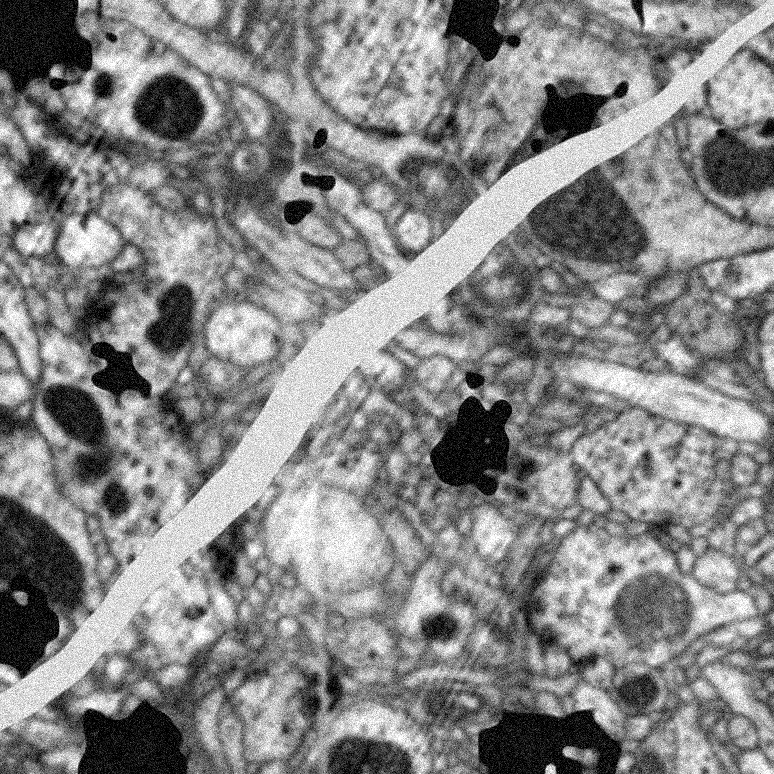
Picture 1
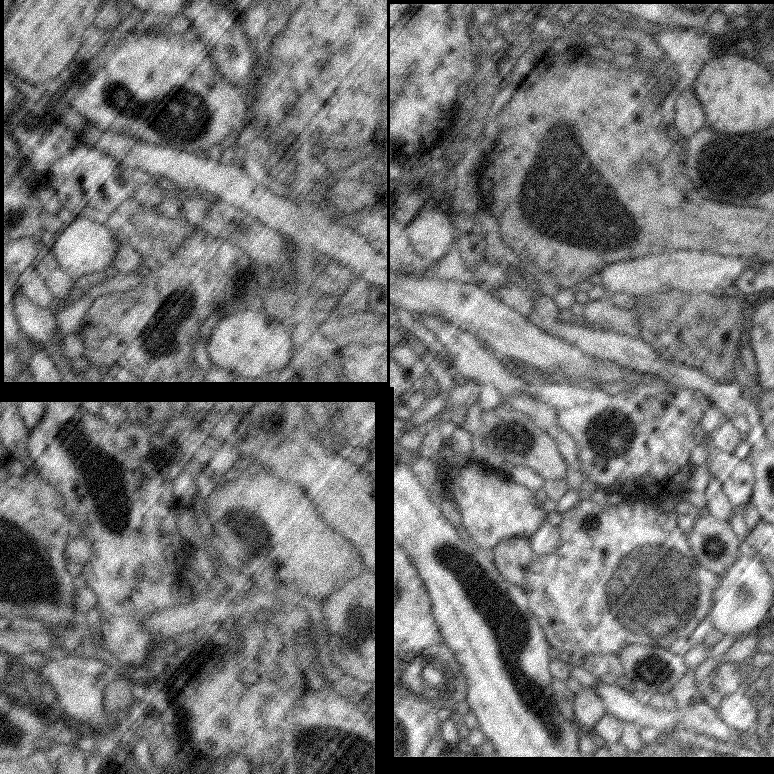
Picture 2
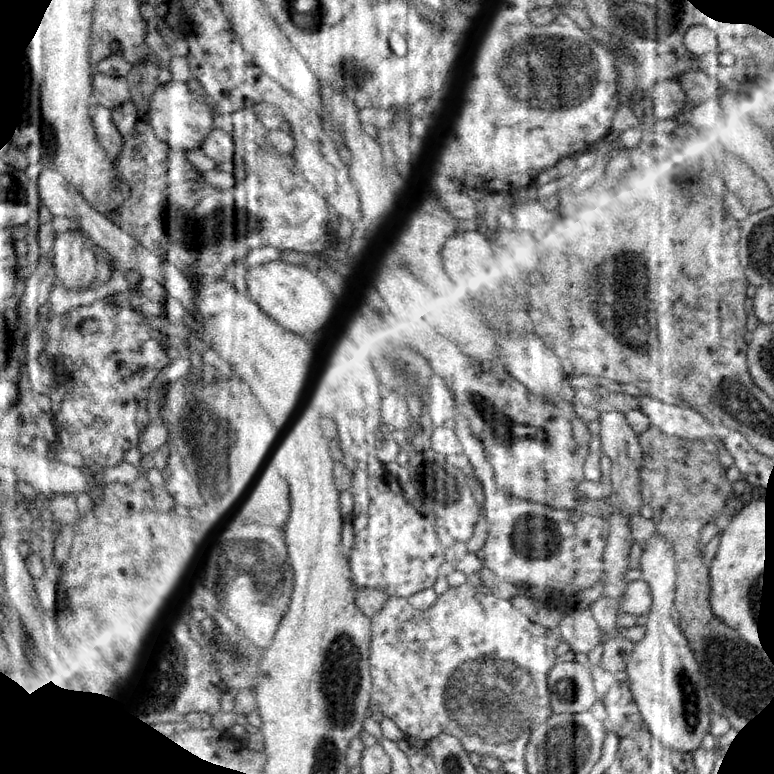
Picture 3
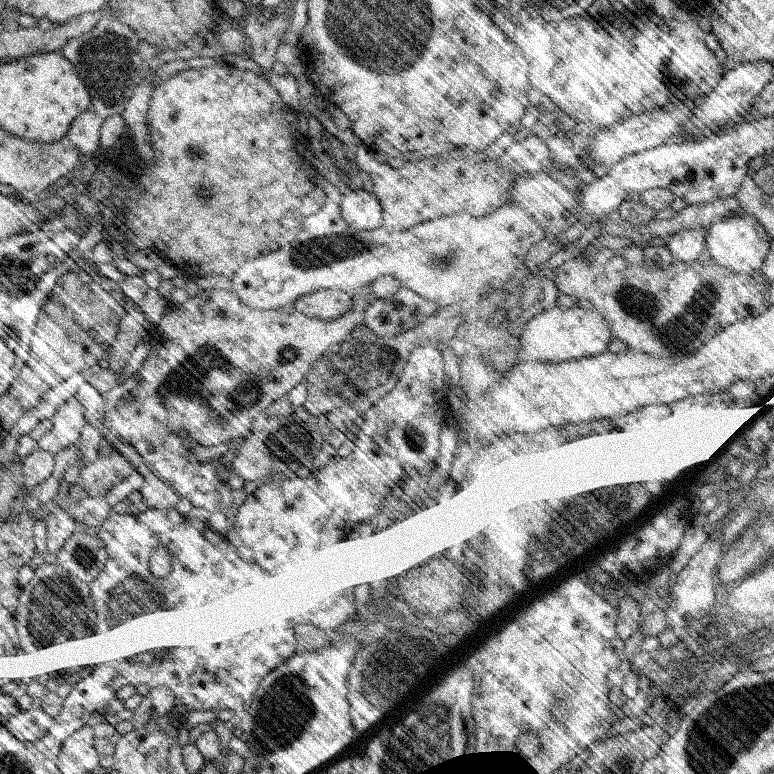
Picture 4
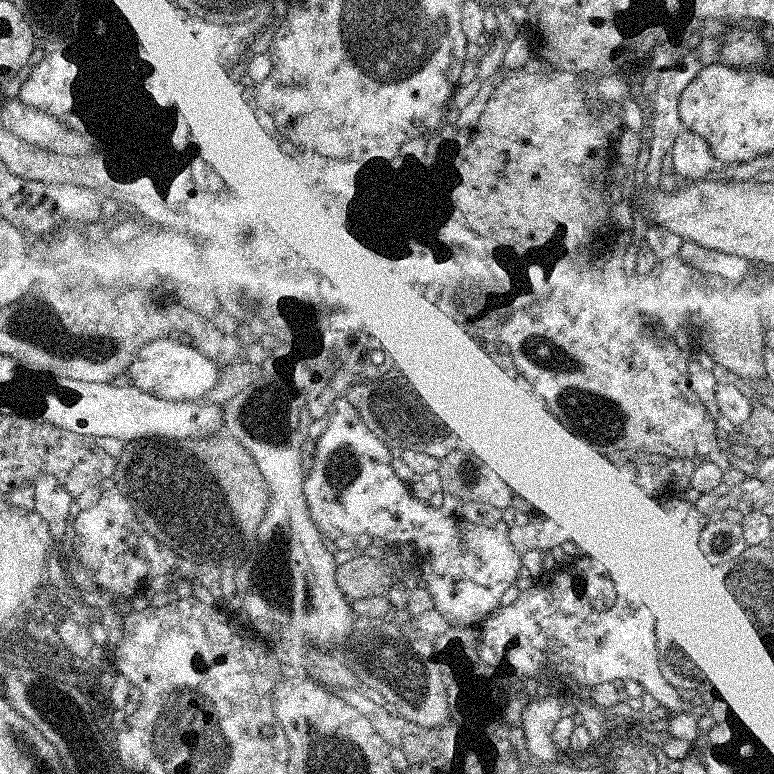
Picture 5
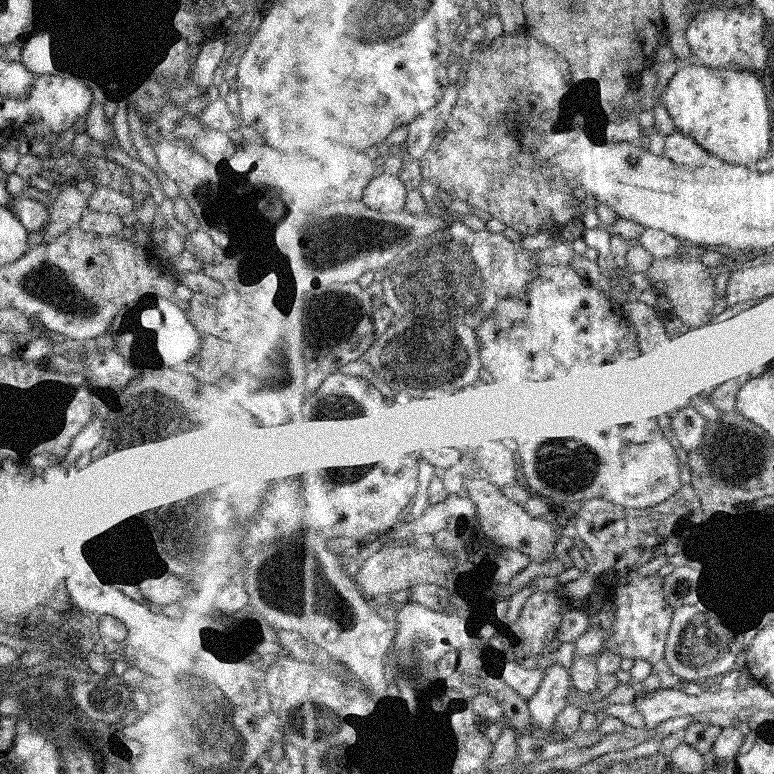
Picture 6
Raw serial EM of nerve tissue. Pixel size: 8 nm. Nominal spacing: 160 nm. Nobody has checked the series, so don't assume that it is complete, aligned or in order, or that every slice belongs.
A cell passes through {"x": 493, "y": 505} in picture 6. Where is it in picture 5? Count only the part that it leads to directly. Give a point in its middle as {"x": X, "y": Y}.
{"x": 554, "y": 532}

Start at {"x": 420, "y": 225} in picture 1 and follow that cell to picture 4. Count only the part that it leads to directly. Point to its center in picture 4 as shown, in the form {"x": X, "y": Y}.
{"x": 360, "y": 213}

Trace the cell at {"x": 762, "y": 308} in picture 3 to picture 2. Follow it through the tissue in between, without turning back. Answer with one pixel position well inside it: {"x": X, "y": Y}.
{"x": 691, "y": 118}

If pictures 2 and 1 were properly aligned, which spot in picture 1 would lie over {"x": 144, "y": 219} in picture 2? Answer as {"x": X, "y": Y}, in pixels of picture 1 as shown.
{"x": 128, "y": 211}

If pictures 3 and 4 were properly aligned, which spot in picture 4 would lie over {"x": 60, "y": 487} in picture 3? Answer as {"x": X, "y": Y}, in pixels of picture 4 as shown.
{"x": 630, "y": 626}

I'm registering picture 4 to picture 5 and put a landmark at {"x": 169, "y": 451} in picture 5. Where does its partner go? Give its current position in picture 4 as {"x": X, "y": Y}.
{"x": 597, "y": 421}

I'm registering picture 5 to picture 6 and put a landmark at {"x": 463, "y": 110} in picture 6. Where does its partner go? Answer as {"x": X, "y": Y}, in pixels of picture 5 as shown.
{"x": 468, "y": 149}

